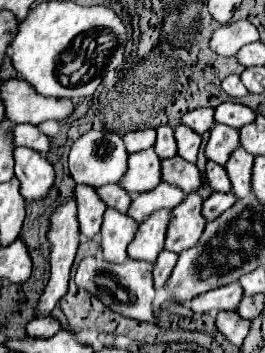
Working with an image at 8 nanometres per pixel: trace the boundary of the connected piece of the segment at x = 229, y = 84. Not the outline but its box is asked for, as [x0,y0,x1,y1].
[220,75,248,97]

